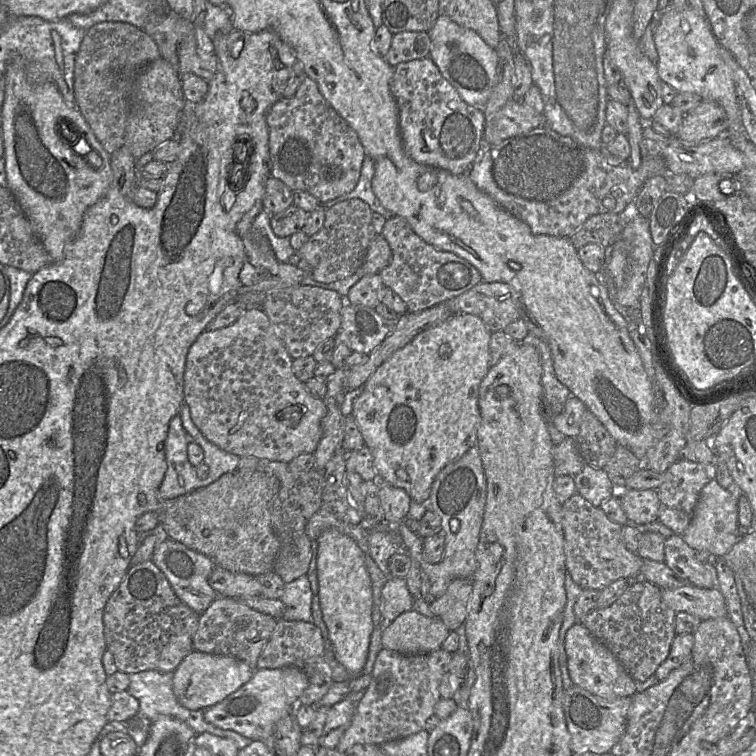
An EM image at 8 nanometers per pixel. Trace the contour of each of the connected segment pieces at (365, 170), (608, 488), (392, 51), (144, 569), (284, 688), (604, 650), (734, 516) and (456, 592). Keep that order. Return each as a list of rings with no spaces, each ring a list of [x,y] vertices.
[[[366,155],[362,164],[360,178],[355,188],[347,194],[323,203],[323,207],[327,209],[340,201],[359,198],[367,203],[373,212],[380,213],[386,218],[386,220],[388,218],[391,218],[393,214],[381,205],[372,190],[372,179],[374,176],[374,172],[374,163],[372,159]]]
[[[585,464],[574,478],[577,492],[596,507],[600,507],[604,500],[617,493],[617,489],[603,468]]]
[[[404,31],[393,35],[386,61],[395,67],[399,63],[428,57],[431,39],[426,31]]]
[[[151,560],[131,565],[104,608],[106,647],[112,652],[118,670],[127,674],[145,670],[174,672],[182,660],[194,650],[193,638],[199,619],[200,615],[176,596],[166,576]]]
[[[288,666],[276,669],[256,669],[252,678],[221,702],[204,710],[205,720],[221,729],[233,730],[253,741],[274,738],[277,723],[290,713],[294,713],[300,696],[308,686],[307,675],[297,667]]]
[[[576,622],[567,631],[565,650],[569,675],[574,685],[607,700],[632,697],[636,693],[637,681],[628,673],[613,653],[581,623]]]
[[[714,479],[701,490],[692,519],[680,536],[695,550],[707,550],[716,556],[724,556],[741,538],[738,527],[738,501]]]
[[[457,578],[451,582],[444,595],[429,603],[432,612],[450,631],[456,631],[465,624],[472,591],[472,579]]]

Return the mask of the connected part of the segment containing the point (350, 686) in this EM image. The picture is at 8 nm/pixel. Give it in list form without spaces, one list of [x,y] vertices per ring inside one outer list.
[[[313,595],[312,599],[312,616],[313,623],[321,630],[325,659],[331,667],[334,681],[321,699],[320,705],[332,707],[345,698],[358,704],[371,682],[371,673],[376,658],[383,648],[381,623],[379,626],[374,627],[372,632],[367,661],[363,670],[357,675],[352,675],[336,658],[333,644],[329,639],[327,626],[323,620],[320,599],[317,595]]]

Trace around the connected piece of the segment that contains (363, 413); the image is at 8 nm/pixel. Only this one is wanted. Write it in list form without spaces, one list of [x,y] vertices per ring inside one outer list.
[[[454,314],[445,322],[420,332],[370,376],[353,404],[352,415],[373,455],[378,481],[402,488],[412,501],[427,504],[438,474],[477,445],[481,422],[479,388],[490,369],[491,334],[479,316]]]

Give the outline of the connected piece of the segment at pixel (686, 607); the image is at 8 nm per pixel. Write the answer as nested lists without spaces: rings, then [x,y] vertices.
[[[685,585],[676,589],[662,589],[662,599],[674,612],[688,612],[701,621],[728,616],[725,599],[717,588]]]

